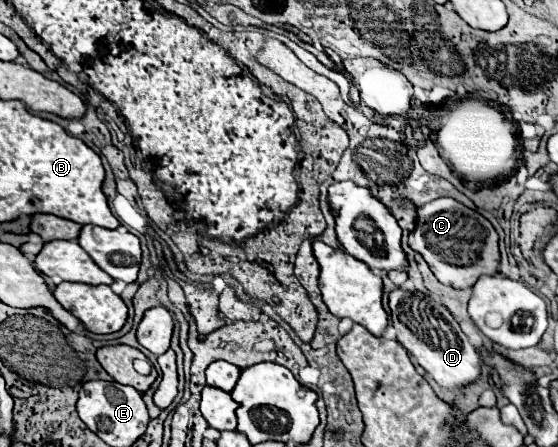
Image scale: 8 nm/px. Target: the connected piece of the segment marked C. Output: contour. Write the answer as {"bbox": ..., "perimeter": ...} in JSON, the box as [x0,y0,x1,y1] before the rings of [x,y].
{"bbox":[408,197,500,289],"perimeter":[[[442,197],[418,207],[416,227],[408,235],[408,245],[424,257],[440,283],[454,289],[472,287],[480,275],[496,275],[500,265],[498,233],[492,223],[476,209],[470,209],[450,197]]]}

